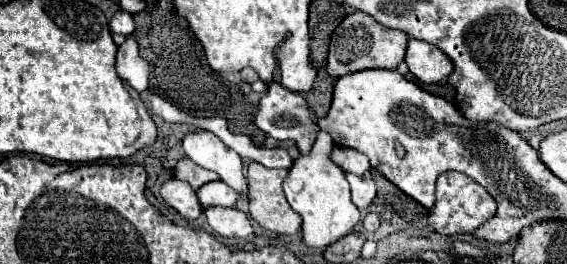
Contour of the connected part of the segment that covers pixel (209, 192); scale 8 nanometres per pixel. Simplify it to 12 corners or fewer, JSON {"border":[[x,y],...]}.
{"border":[[223,181],[197,189],[203,207],[235,207],[237,191]]}

